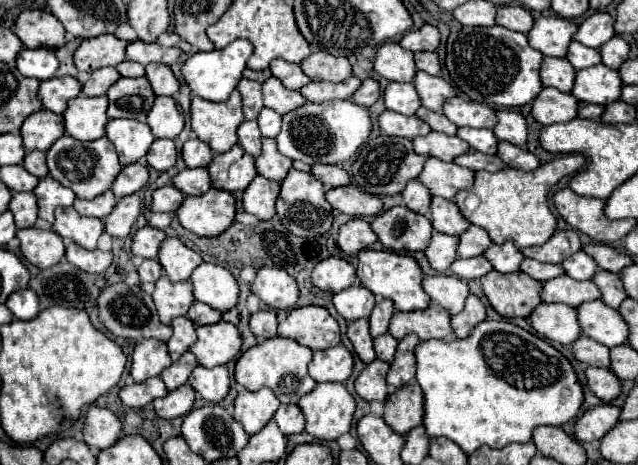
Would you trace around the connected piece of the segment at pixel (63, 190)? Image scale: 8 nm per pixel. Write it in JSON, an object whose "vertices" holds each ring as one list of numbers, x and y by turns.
{"vertices":[[42,177,38,187,34,189,34,195,38,199,38,209,40,209,40,219,54,223,54,209,56,207,70,207,76,199,74,191,68,187,62,187,56,179]]}

